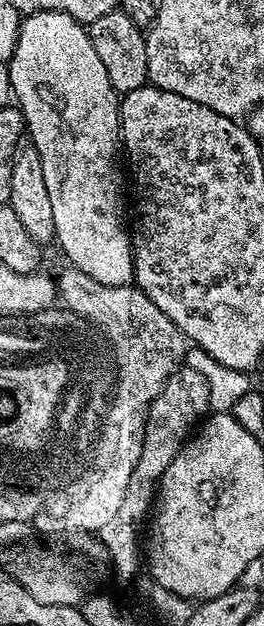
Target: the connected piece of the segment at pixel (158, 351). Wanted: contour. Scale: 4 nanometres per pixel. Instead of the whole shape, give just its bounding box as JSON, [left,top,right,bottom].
[56,265,187,430]

